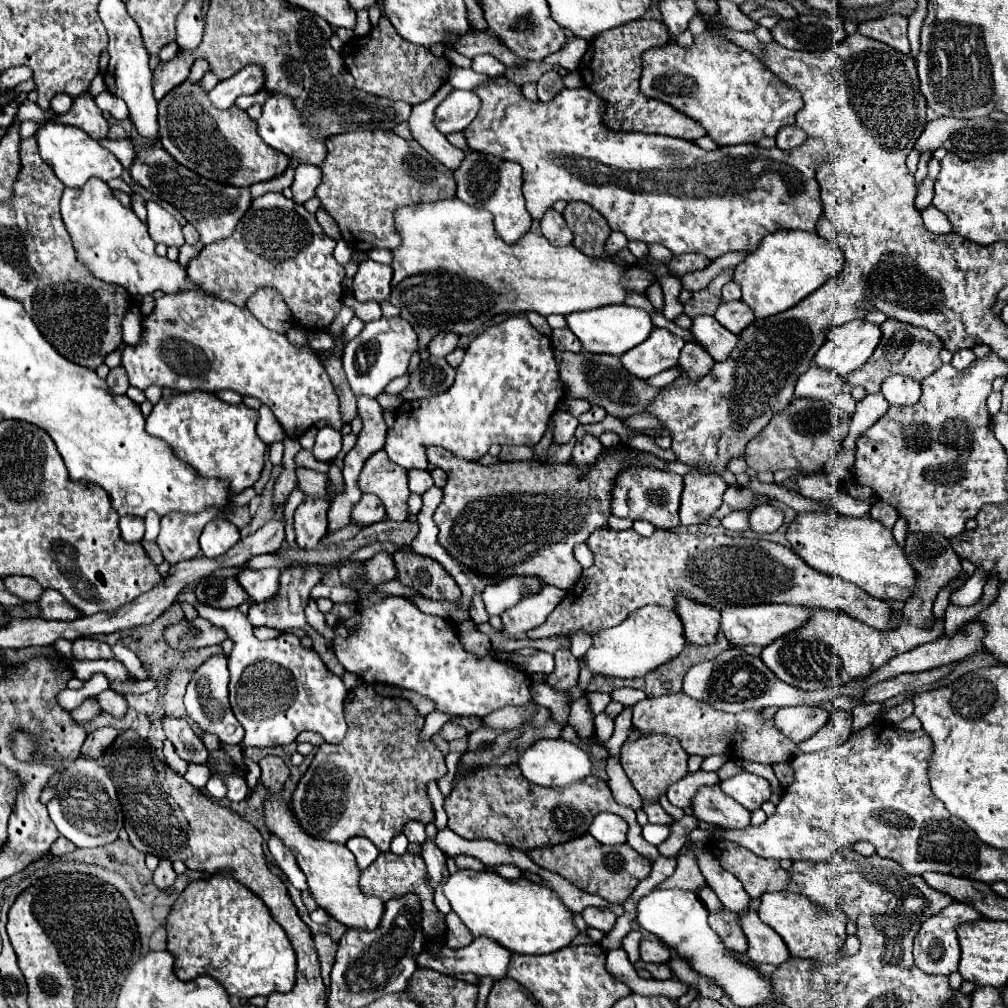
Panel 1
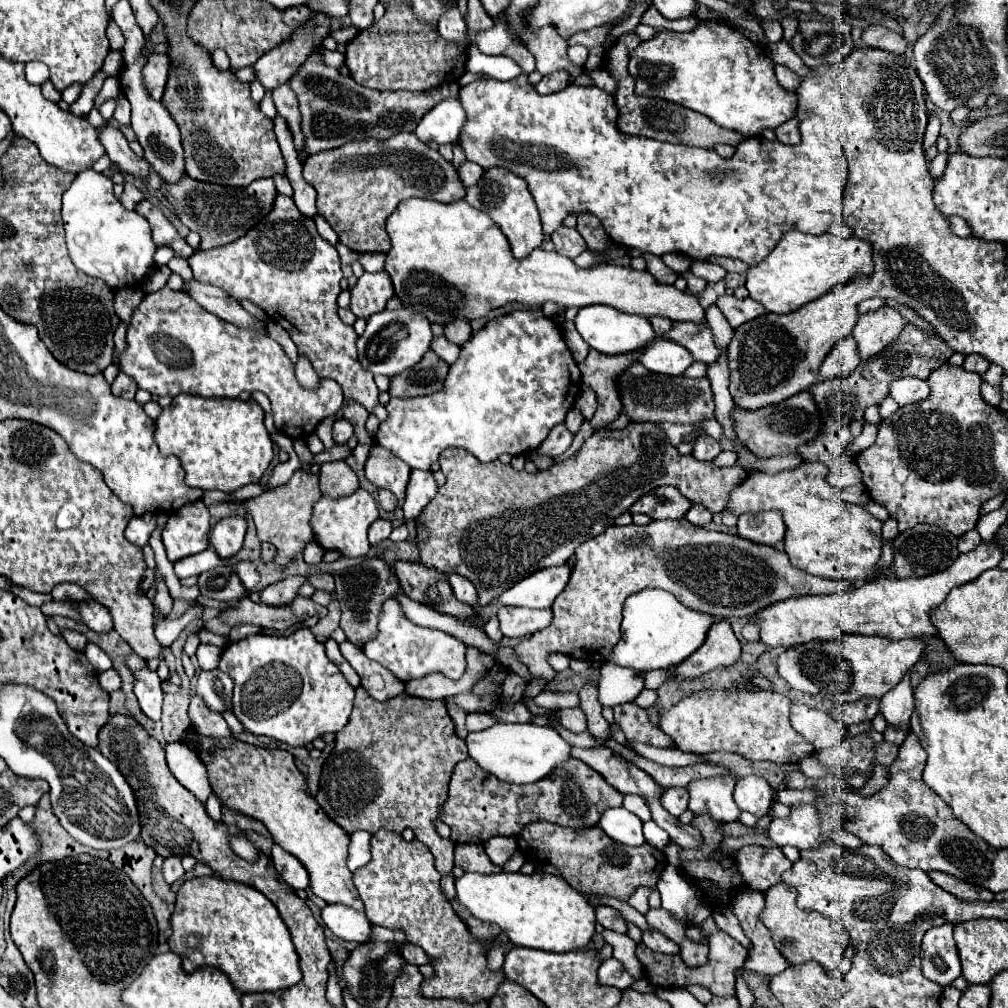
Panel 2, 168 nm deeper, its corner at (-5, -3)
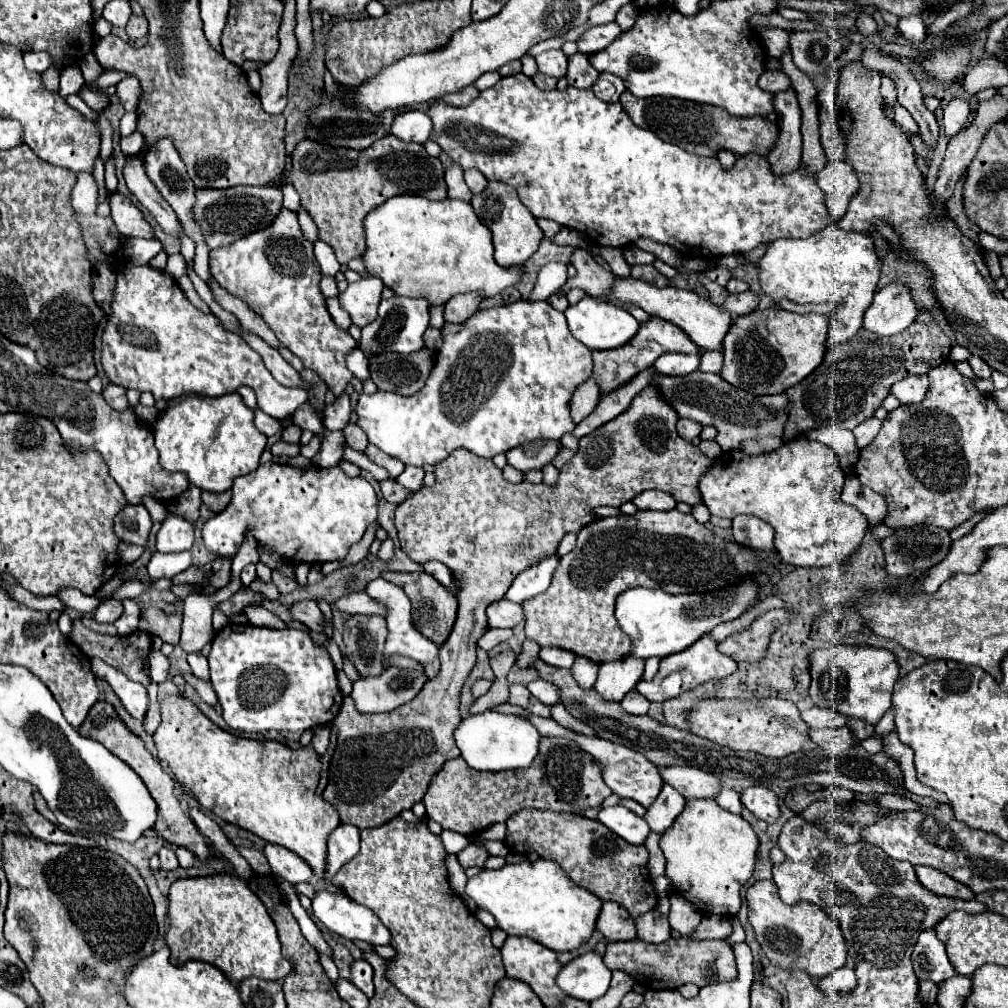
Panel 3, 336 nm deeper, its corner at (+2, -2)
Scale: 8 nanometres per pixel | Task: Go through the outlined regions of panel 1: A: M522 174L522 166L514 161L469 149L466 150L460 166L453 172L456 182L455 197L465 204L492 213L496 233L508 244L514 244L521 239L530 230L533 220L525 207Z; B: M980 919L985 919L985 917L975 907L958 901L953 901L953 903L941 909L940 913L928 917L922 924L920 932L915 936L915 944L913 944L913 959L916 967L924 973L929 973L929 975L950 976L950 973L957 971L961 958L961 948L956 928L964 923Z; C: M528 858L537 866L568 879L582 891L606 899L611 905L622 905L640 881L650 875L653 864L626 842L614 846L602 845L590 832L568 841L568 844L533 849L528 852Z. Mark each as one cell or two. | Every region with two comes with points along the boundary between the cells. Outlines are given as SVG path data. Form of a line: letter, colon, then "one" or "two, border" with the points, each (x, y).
A: one
B: one
C: one

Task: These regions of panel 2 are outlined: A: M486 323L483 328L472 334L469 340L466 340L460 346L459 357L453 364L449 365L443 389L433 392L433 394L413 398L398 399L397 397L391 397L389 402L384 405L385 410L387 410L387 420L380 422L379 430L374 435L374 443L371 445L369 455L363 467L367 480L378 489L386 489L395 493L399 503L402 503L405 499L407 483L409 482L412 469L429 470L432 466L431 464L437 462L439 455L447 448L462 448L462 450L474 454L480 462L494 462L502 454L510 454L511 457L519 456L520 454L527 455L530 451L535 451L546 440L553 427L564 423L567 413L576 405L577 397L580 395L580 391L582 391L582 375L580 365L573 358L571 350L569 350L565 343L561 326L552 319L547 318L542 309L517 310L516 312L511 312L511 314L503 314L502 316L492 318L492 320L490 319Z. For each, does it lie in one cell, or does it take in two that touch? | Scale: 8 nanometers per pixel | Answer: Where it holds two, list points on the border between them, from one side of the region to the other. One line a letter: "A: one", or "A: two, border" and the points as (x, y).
A: two, border (374, 443), (378, 443), (388, 449), (412, 468)

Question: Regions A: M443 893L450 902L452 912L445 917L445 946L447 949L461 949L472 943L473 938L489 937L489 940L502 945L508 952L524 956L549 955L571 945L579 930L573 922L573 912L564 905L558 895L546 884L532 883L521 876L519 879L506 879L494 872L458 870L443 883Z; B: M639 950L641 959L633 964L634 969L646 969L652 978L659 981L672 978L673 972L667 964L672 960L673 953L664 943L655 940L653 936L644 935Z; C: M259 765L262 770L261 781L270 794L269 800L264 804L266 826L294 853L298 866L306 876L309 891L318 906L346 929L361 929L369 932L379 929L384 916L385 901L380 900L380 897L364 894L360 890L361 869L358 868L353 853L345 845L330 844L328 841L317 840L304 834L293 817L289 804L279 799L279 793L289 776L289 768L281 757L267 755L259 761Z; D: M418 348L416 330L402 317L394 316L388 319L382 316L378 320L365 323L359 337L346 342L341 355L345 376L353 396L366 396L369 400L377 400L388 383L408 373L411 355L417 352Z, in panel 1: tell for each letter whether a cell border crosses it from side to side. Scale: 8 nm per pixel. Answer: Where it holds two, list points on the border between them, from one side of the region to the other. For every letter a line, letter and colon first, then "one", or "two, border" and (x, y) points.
A: two, border (452, 912), (463, 924), (473, 937)
B: two, border (640, 960), (657, 964), (660, 962), (667, 963)
C: one
D: one

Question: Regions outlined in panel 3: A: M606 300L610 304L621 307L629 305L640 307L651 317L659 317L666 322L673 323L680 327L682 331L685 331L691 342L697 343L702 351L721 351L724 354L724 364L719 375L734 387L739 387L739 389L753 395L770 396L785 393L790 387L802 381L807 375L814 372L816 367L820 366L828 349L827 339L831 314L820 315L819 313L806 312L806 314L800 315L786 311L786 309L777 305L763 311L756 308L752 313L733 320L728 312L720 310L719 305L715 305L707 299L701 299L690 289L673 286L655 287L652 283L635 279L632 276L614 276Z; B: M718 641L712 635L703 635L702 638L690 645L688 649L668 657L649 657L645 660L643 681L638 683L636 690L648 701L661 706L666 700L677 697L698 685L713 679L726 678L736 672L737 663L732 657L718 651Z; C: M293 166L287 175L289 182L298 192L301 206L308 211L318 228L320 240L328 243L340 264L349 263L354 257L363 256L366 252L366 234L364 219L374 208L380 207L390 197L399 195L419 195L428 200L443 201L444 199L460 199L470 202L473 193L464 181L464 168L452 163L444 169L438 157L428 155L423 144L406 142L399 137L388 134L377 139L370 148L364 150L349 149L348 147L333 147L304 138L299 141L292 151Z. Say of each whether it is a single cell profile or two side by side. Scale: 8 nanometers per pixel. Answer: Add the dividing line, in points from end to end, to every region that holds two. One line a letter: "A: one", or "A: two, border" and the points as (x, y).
A: two, border (733, 320), (722, 339), (722, 351)
B: two, border (661, 659), (653, 678), (648, 681), (643, 680)
C: two, border (445, 169), (444, 179), (448, 197)

